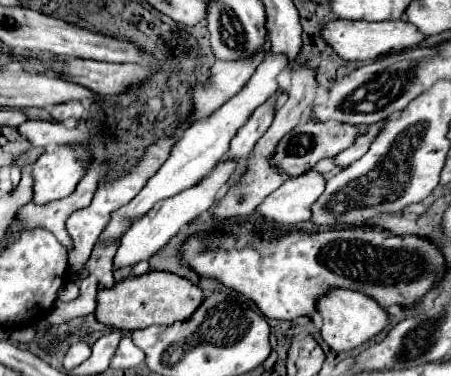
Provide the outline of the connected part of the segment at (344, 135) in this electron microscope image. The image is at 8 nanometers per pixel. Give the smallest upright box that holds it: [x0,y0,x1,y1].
[277,122,359,176]

